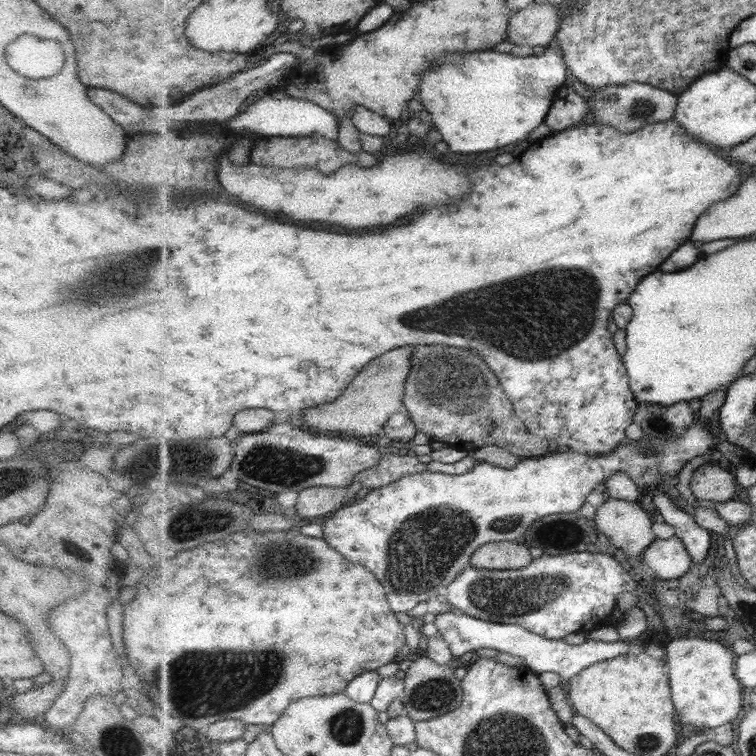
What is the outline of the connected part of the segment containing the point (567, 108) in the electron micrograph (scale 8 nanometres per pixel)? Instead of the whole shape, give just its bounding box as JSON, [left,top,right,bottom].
[545,85,592,133]

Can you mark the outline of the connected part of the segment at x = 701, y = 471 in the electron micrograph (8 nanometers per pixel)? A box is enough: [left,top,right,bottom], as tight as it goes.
[691,462,737,504]

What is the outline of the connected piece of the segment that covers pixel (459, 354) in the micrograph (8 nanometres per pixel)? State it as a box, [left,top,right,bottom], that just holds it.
[404,344,548,459]

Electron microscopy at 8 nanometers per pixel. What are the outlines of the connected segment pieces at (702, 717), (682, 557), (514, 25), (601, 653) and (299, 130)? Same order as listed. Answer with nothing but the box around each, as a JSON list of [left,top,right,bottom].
[[664,638,746,730],[643,536,694,580],[509,2,561,47],[434,609,636,681],[225,90,339,140]]

